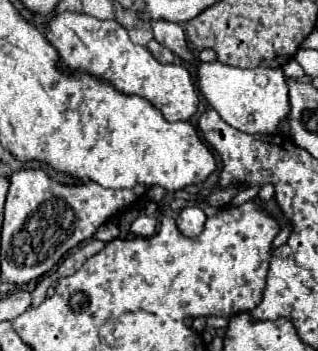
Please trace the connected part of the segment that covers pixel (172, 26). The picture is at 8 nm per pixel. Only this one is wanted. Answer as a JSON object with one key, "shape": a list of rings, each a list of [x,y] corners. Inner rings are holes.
{"shape":[[[155,20],[155,22],[151,22],[151,28],[155,34],[155,40],[159,44],[163,44],[165,48],[169,48],[175,56],[179,56],[181,60],[191,58],[191,50],[189,50],[185,32],[179,24],[167,22],[167,20]]]}

